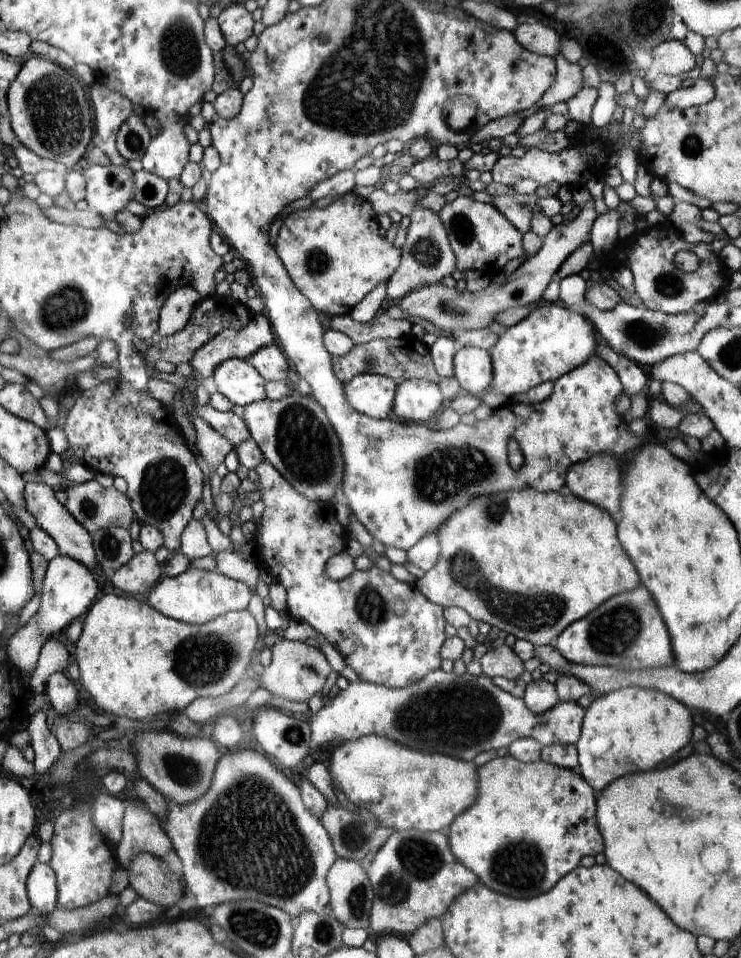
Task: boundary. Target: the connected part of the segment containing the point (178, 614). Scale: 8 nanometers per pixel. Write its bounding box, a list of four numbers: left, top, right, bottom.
[147,567,253,625]

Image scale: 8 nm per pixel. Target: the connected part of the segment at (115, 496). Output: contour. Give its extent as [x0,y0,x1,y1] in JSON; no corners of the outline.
[65,479,137,533]

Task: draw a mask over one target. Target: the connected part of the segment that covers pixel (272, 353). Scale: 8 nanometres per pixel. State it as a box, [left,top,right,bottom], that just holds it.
[246,344,288,381]

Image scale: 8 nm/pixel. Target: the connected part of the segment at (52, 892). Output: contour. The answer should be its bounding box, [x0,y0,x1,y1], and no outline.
[26,862,58,915]

